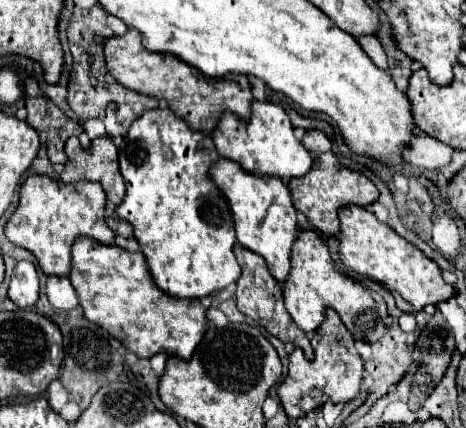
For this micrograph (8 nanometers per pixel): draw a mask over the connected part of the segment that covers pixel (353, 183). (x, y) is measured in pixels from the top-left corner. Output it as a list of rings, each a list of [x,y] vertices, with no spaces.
[[[307,131],[301,139],[303,147],[311,153],[311,157],[315,159],[315,165],[311,167],[311,171],[303,177],[295,177],[287,183],[291,197],[295,201],[297,211],[301,211],[309,223],[313,227],[317,227],[321,233],[325,235],[337,235],[339,233],[339,217],[337,217],[337,209],[343,205],[371,205],[373,201],[377,201],[379,191],[377,187],[361,173],[349,171],[345,169],[335,155],[331,153],[331,141],[327,139],[327,135],[323,131]]]

